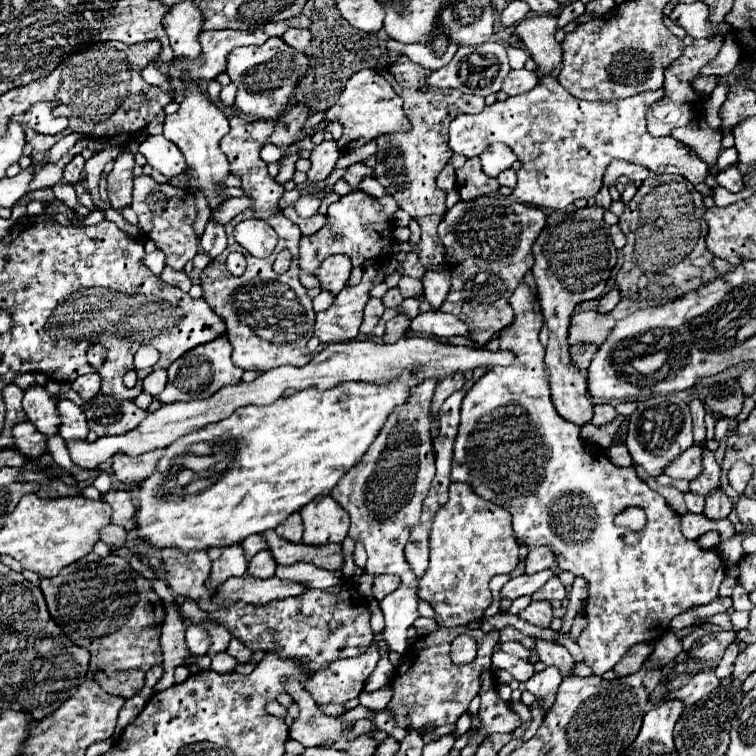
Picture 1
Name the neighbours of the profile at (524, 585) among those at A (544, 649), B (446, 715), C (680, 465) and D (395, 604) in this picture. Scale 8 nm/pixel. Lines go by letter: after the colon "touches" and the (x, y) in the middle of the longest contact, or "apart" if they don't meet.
A: apart
B: apart
C: apart
D: apart

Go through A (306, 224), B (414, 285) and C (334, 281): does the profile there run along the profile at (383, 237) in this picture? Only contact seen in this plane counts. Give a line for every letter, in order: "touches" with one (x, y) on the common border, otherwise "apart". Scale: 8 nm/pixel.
A: touches (318, 229)
B: apart
C: touches (332, 255)

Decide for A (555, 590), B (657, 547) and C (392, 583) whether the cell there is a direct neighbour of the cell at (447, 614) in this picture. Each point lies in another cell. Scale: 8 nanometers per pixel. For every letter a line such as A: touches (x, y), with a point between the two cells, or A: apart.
A: apart
B: touches (493, 503)
C: apart

